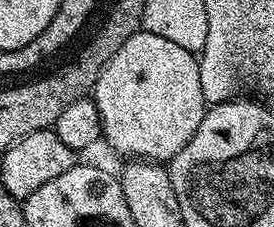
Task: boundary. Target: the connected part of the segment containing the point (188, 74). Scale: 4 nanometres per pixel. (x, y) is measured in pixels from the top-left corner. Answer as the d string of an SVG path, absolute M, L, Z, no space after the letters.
M146 31L135 33L105 63L99 72L93 90L95 111L101 130L102 140L123 159L142 159L156 163L170 162L189 143L191 136L197 131L205 112L205 102L201 91L201 75L196 54L185 47L177 47L169 39L161 39L161 35L153 35Z

